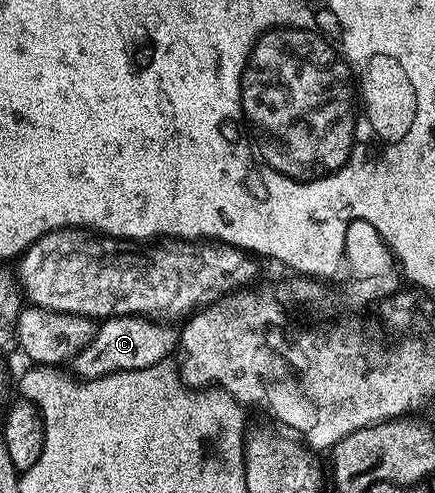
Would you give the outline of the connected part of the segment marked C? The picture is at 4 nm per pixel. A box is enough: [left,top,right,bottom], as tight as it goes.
[71,314,179,380]

